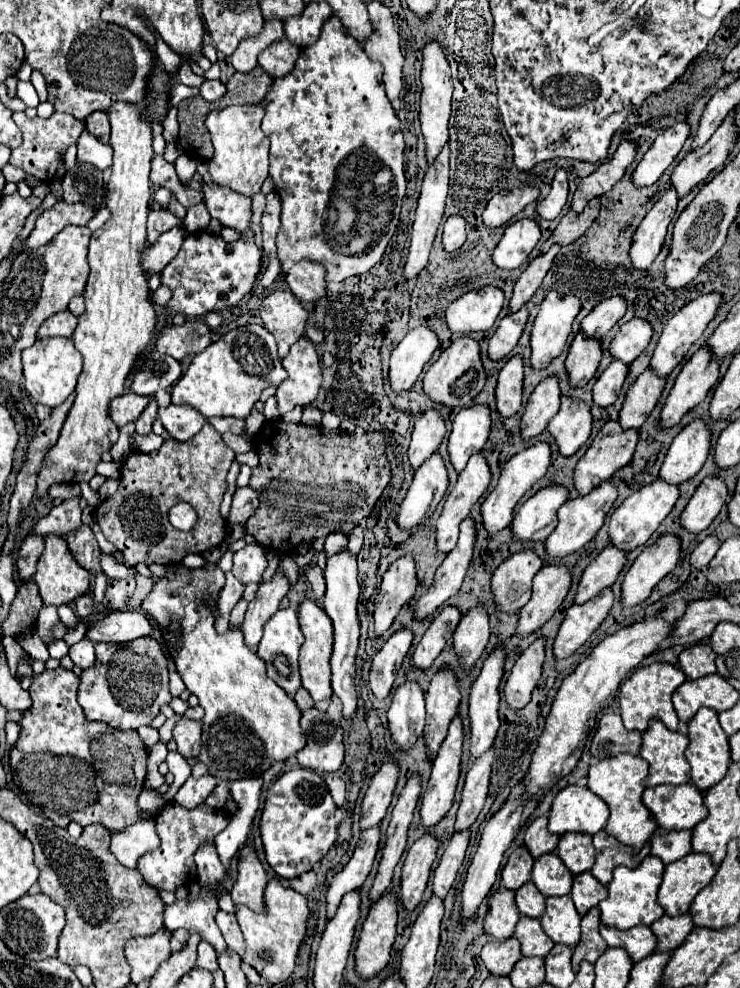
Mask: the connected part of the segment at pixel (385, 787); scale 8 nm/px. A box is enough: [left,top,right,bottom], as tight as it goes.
[359,762,399,830]

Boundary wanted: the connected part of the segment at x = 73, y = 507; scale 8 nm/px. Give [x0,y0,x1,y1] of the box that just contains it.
[31,498,81,536]

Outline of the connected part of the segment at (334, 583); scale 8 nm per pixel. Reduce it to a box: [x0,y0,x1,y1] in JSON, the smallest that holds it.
[323,548,359,720]

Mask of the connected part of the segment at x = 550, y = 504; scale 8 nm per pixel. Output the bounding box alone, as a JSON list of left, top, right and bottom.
[511,486,567,542]

